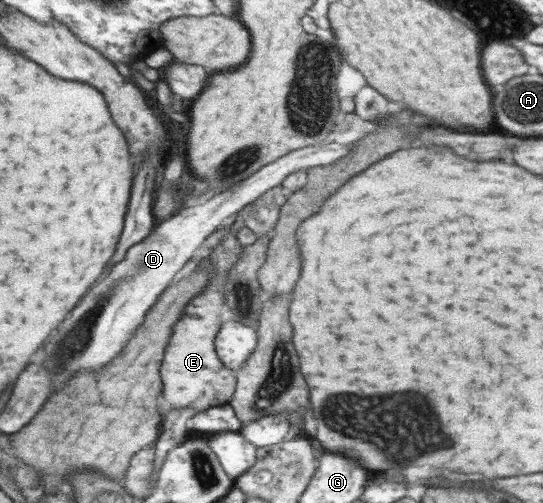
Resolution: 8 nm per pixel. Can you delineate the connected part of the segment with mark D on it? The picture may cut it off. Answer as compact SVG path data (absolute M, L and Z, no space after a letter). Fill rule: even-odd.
M332 143L313 144L297 149L267 163L200 205L179 205L170 217L155 224L149 235L128 248L128 257L116 264L112 268L112 273L108 273L102 281L98 281L92 287L92 293L88 293L88 297L84 297L84 301L72 311L72 317L64 321L64 325L60 325L60 333L56 335L56 341L52 341L52 351L44 359L39 359L44 365L48 365L46 369L50 373L54 369L51 397L76 373L98 371L122 353L132 333L142 323L142 319L146 319L144 315L154 307L156 297L162 293L162 289L166 289L170 279L180 271L180 267L192 257L192 253L198 249L204 237L208 237L222 219L250 204L266 190L280 186L286 175L294 171L306 172L308 167L334 163L342 155L346 155L347 151L350 151L350 145L338 147Z

